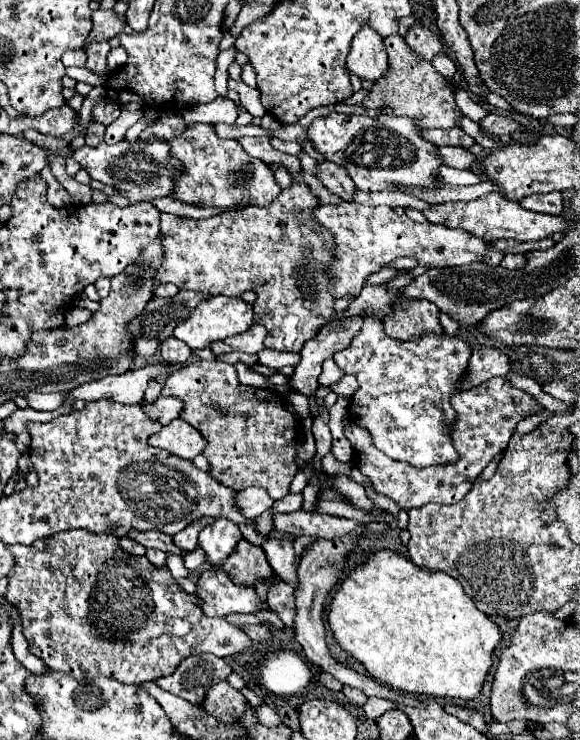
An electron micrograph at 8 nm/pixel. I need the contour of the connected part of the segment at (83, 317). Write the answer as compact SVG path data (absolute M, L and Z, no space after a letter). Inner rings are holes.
M73 306L65 314L65 323L68 327L75 327L89 320L92 312L81 307Z

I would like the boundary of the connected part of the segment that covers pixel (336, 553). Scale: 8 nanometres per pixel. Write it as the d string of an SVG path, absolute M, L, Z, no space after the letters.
M343 537L343 539L335 539L335 541L315 541L311 543L303 557L301 557L301 565L297 569L297 589L295 589L295 639L301 643L305 655L309 661L313 661L315 665L319 665L323 671L331 673L335 679L339 679L343 685L349 685L349 687L357 687L361 689L367 697L381 697L381 699L387 699L387 701L393 701L393 703L399 703L399 705L409 705L409 707L417 707L417 709L423 709L423 703L409 695L409 693L403 693L403 691L395 691L395 689L387 689L387 685L379 685L377 681L371 681L371 677L367 675L361 675L353 669L347 669L345 665L337 663L331 655L329 655L329 649L327 649L327 643L325 643L325 621L323 621L323 603L331 591L331 587L335 587L341 579L341 573L345 569L345 557L347 553L355 547L355 539L351 537Z

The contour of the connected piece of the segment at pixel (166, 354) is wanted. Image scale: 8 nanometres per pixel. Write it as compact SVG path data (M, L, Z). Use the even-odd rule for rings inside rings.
M169 337L165 341L161 341L159 345L159 355L167 361L167 363L185 363L189 357L191 357L191 349L175 339L175 337Z

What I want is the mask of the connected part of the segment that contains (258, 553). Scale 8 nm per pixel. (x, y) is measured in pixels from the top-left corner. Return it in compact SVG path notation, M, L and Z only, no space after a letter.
M245 539L239 541L235 553L223 563L223 569L235 585L243 587L255 587L259 579L273 575L273 569L271 565L267 565L263 549L247 543Z

